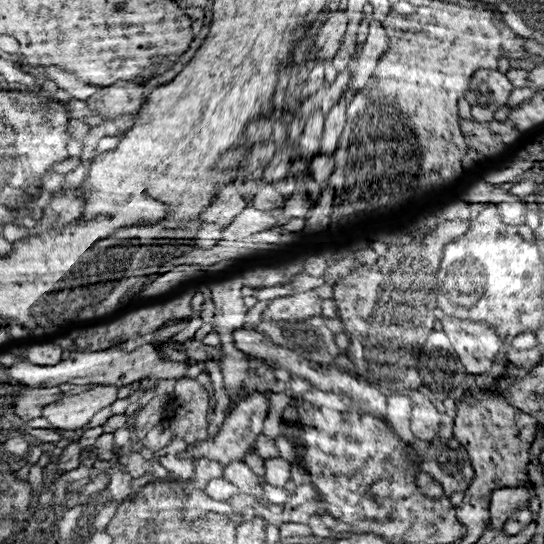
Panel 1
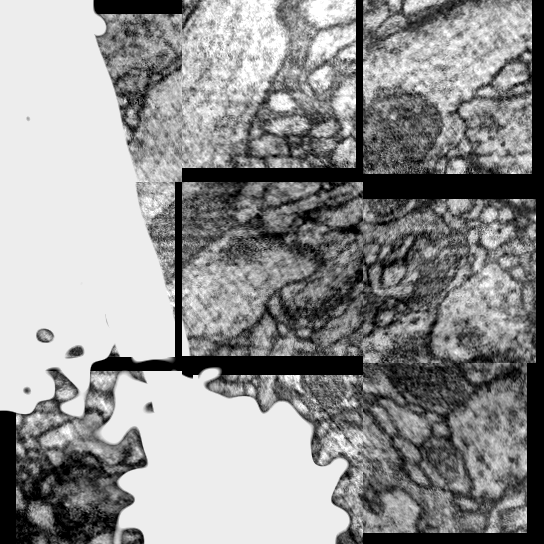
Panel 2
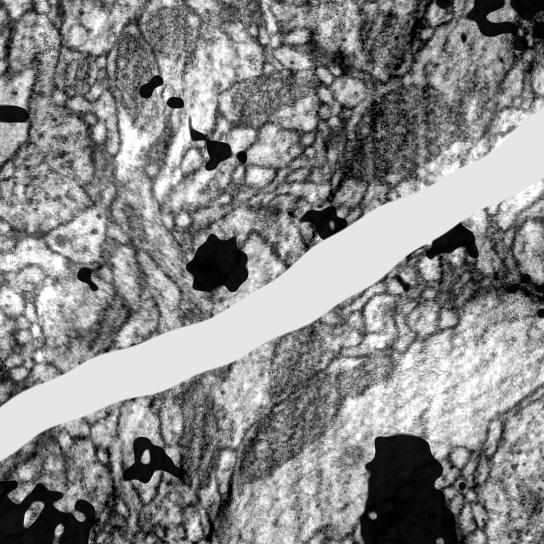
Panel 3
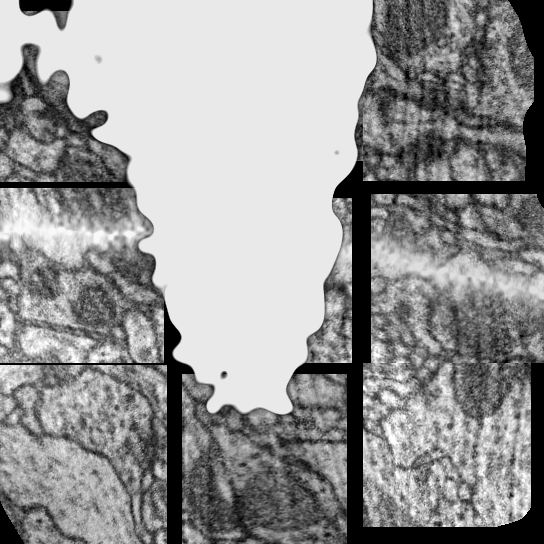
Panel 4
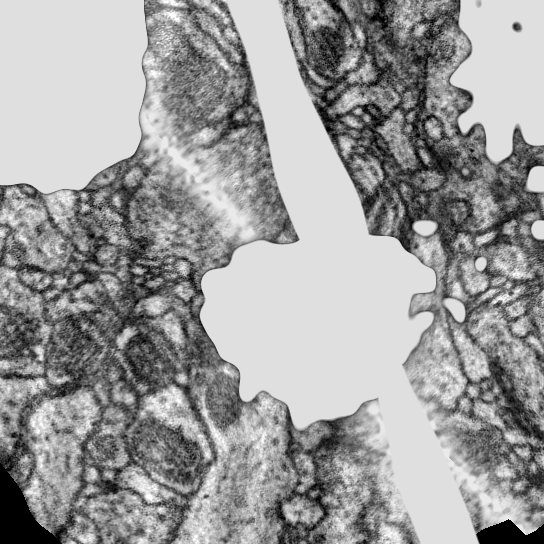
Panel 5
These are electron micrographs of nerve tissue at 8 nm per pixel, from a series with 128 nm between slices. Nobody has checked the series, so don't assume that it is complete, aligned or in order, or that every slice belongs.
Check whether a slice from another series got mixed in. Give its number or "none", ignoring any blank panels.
none

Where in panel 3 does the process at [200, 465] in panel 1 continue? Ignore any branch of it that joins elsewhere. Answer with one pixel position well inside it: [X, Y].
[26, 278]

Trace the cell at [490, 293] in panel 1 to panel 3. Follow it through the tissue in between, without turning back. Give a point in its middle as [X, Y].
[219, 56]

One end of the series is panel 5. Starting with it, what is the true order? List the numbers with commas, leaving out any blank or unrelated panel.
5, 4, 3, 2, 1

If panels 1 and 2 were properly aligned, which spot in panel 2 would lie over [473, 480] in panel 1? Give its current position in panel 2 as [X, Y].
[467, 498]

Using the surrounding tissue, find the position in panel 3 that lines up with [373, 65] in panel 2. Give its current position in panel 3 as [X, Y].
[460, 148]

